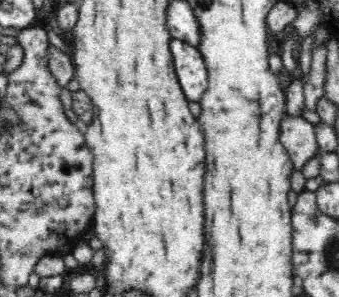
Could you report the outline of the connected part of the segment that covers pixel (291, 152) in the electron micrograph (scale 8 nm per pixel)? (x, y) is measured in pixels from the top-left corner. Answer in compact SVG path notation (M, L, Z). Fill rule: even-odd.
M284 115L281 120L280 140L295 170L315 163L321 153L313 126L303 116Z

